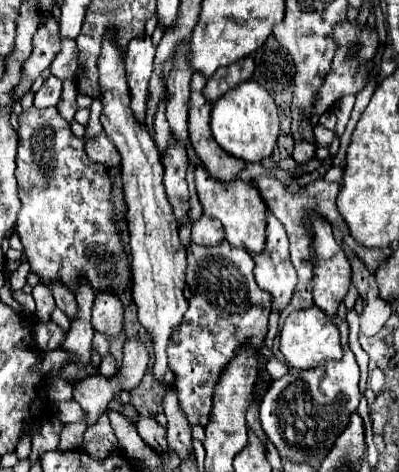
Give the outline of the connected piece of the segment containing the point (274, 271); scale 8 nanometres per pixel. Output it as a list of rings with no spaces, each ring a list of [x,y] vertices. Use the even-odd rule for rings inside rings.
[[[267,214],[267,248],[263,254],[255,254],[253,260],[259,288],[273,294],[273,310],[283,312],[295,292],[297,272],[289,258],[285,226],[273,214]]]

